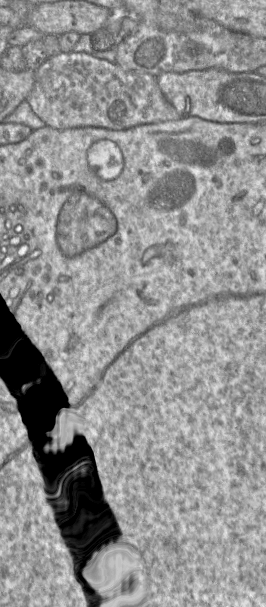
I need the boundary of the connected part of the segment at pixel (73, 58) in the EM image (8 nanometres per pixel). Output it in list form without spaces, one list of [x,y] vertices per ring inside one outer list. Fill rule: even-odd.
[[[61,52],[49,57],[35,71],[35,83],[26,101],[48,127],[58,130],[78,127],[124,130],[182,118],[165,98],[155,76],[124,70],[116,63],[85,52]]]

